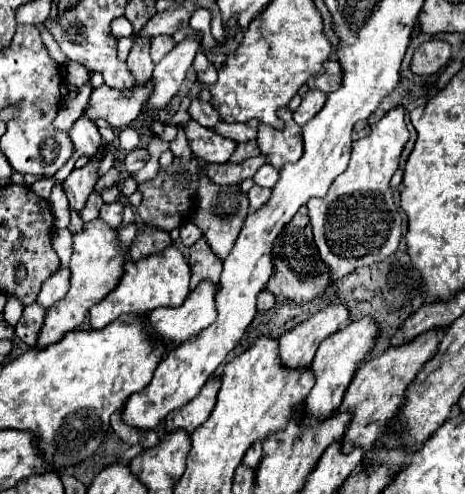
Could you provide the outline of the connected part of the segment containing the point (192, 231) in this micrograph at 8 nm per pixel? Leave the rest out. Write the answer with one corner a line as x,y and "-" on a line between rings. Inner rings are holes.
185,222
181,226
181,240
185,246
193,246
201,236
203,236
201,230
197,226
193,226
193,222

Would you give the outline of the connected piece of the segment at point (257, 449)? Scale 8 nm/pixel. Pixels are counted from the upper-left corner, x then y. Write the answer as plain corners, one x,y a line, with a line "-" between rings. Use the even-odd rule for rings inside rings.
255,442
255,444
247,450
247,454
245,454
245,458
243,458
243,464
255,470
255,468
259,466
259,462
261,462
261,442

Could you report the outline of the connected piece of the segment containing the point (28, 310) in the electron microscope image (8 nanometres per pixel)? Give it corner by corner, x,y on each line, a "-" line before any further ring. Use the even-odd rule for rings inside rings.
39,304
25,306
23,316
21,316
21,320
17,322
17,326
15,326
15,334
17,334
27,346
35,346
35,344
37,344
41,326
45,324
45,314
47,314
47,312
41,310

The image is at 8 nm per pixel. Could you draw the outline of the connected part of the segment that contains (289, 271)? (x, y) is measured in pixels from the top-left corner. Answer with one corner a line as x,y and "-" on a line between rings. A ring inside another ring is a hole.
301,208
289,224
285,224
285,230
275,238
273,246
273,274
265,286
277,300
291,300
295,304
311,302
313,298
321,296
331,286
331,274
325,262
321,262
321,256
317,254
317,246
313,242
311,226
309,226
309,214
307,208

